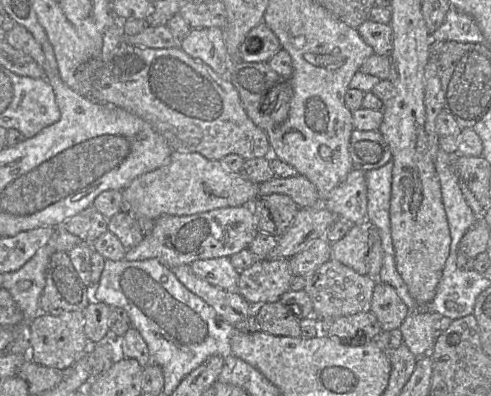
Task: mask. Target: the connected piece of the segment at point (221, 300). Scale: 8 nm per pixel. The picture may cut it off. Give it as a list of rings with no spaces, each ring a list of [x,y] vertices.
[[[190,265],[177,266],[171,270],[189,291],[203,299],[233,327],[253,317],[255,306],[238,292],[225,291],[199,278],[194,274]]]

